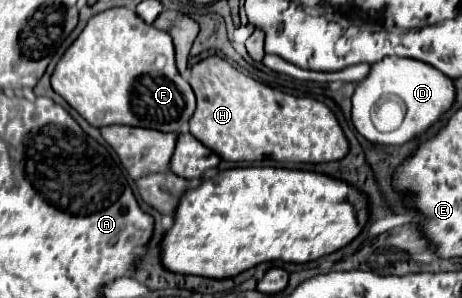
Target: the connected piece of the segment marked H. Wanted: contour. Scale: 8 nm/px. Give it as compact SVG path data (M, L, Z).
M219 55L193 65L189 83L197 95L197 109L189 119L191 135L225 161L253 163L271 157L281 163L325 163L343 159L349 151L349 143L327 105L259 83Z

